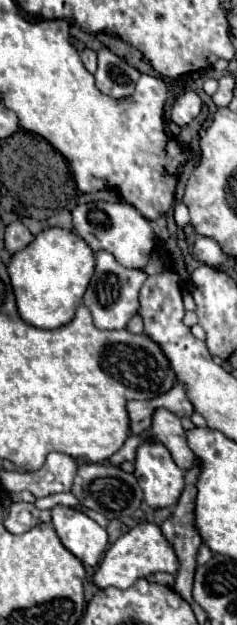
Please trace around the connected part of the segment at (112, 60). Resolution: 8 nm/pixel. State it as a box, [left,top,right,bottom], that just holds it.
[94,51,138,97]

